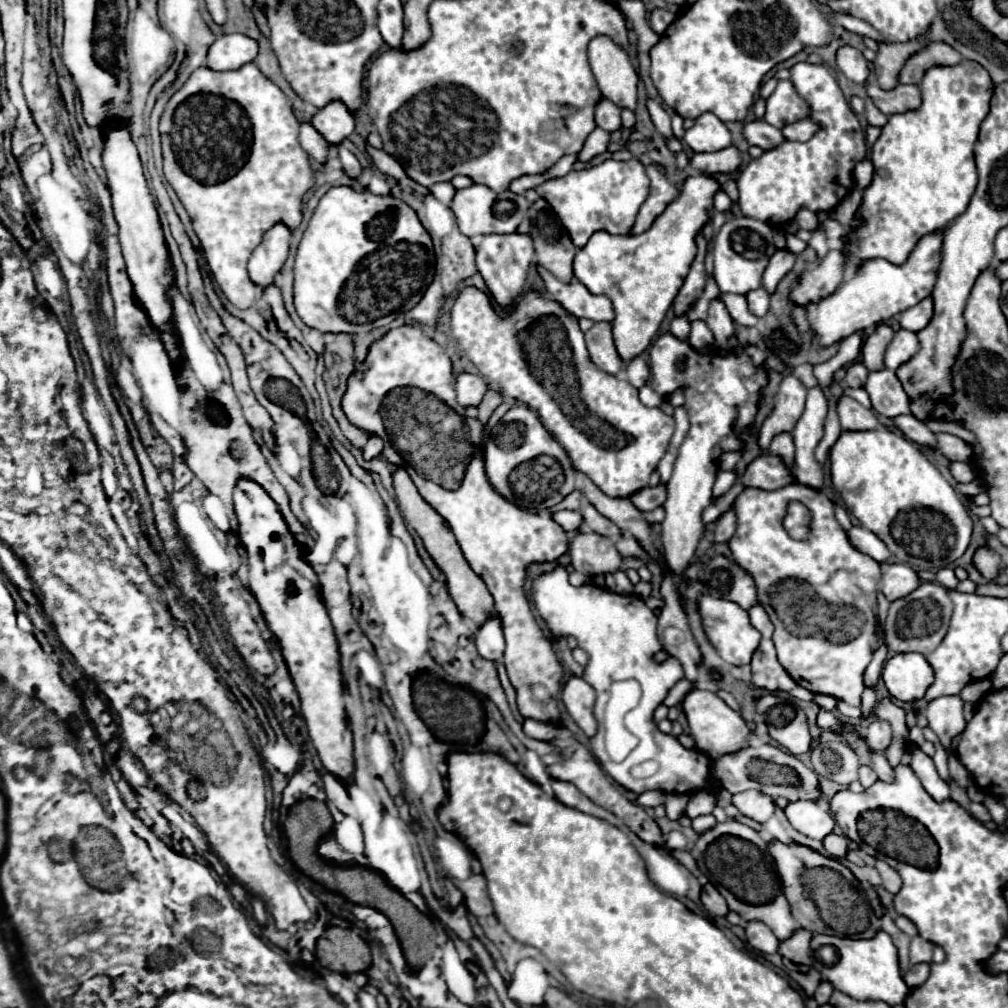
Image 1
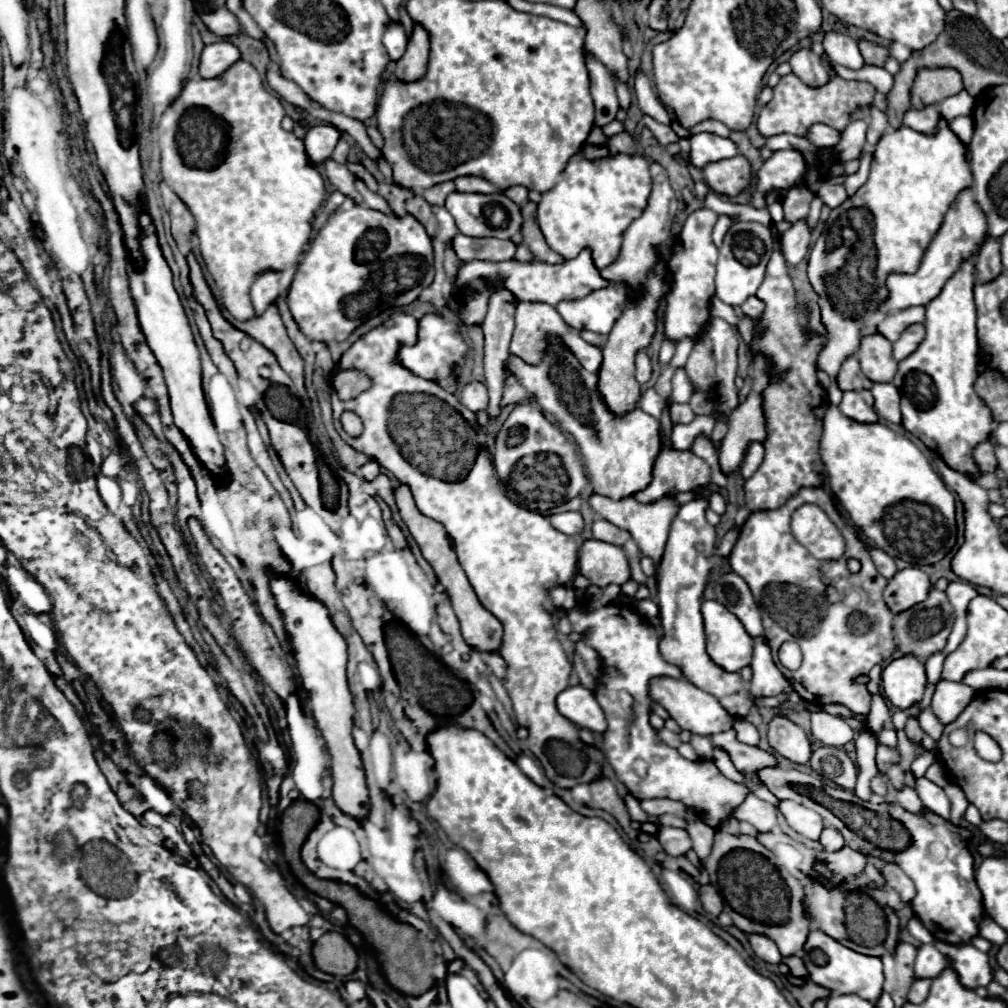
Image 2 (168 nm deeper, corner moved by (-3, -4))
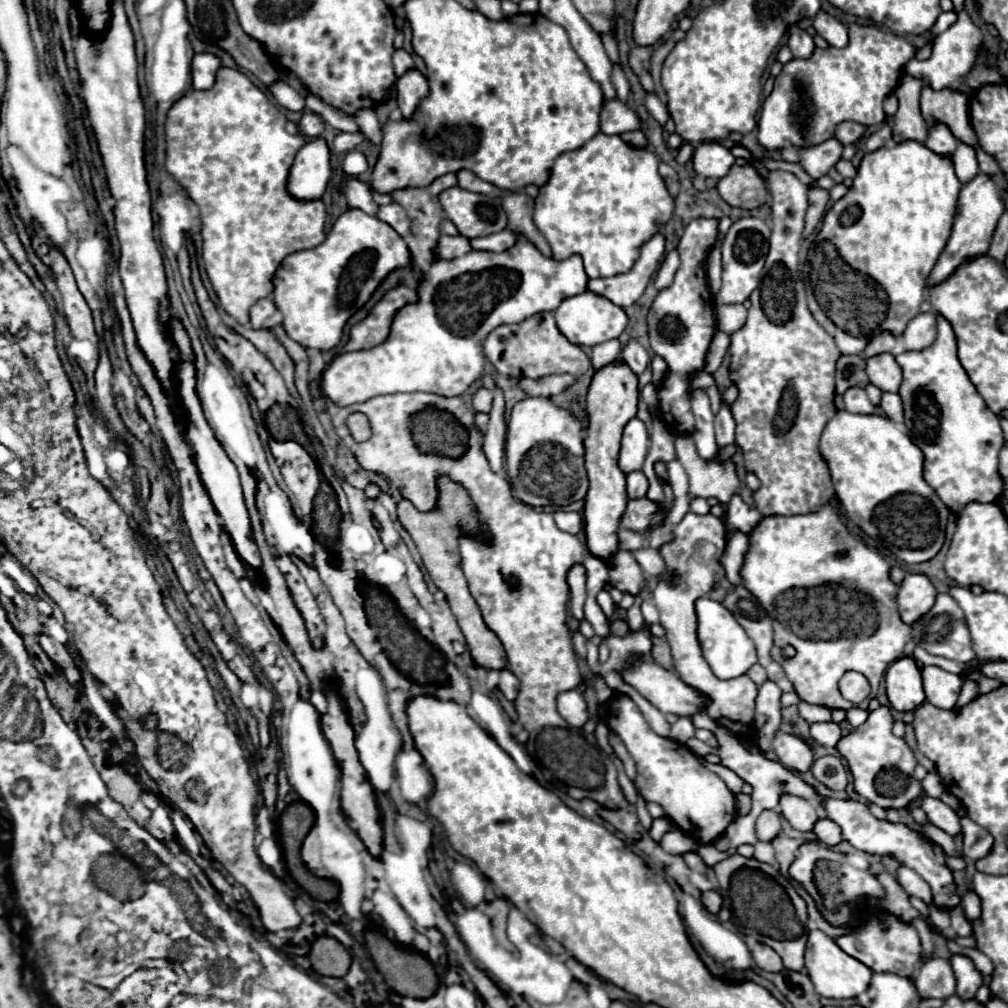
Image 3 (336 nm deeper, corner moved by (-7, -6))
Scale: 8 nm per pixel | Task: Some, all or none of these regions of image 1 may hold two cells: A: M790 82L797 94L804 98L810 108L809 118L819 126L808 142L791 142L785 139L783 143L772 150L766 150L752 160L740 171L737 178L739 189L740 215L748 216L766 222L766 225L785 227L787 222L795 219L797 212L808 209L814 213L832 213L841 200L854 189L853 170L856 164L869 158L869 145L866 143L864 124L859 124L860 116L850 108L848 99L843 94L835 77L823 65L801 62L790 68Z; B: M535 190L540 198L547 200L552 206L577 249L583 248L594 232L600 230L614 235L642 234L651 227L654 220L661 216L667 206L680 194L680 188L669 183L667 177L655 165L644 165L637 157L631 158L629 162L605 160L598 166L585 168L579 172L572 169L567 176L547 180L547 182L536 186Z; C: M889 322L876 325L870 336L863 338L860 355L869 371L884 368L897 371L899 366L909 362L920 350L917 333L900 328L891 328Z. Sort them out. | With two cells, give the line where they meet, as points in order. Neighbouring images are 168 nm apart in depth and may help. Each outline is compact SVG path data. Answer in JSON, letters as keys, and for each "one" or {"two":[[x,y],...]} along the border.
{"A":"one","B":{"two":[[646,165],[644,172],[649,180],[649,187],[646,197],[636,214],[630,233]]},"C":{"two":[[896,330],[881,355],[881,362],[884,366]]}}

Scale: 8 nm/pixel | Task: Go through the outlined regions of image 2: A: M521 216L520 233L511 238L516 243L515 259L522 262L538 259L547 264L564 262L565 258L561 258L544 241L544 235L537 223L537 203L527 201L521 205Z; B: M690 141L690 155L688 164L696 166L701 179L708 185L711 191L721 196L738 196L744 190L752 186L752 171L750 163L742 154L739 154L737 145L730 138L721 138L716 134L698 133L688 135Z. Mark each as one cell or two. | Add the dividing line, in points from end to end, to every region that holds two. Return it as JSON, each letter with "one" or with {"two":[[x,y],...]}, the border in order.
{"A":{"two":[[520,232],[523,243],[530,250],[534,259]]},"B":{"two":[[738,154],[726,159],[711,161],[699,171]]}}

